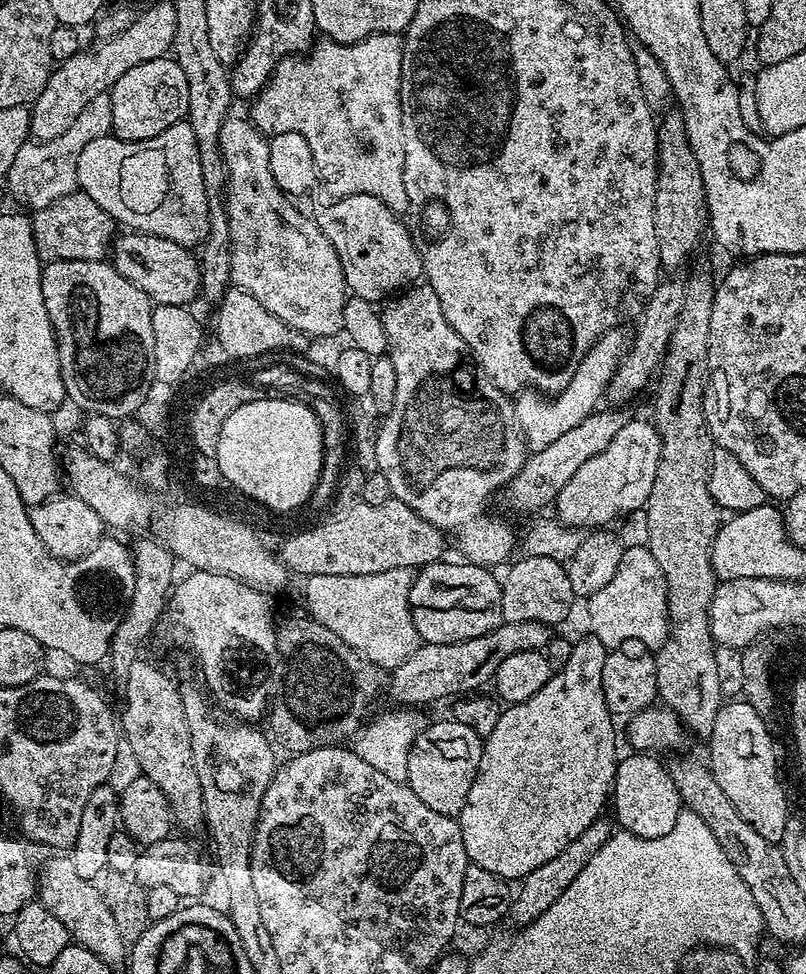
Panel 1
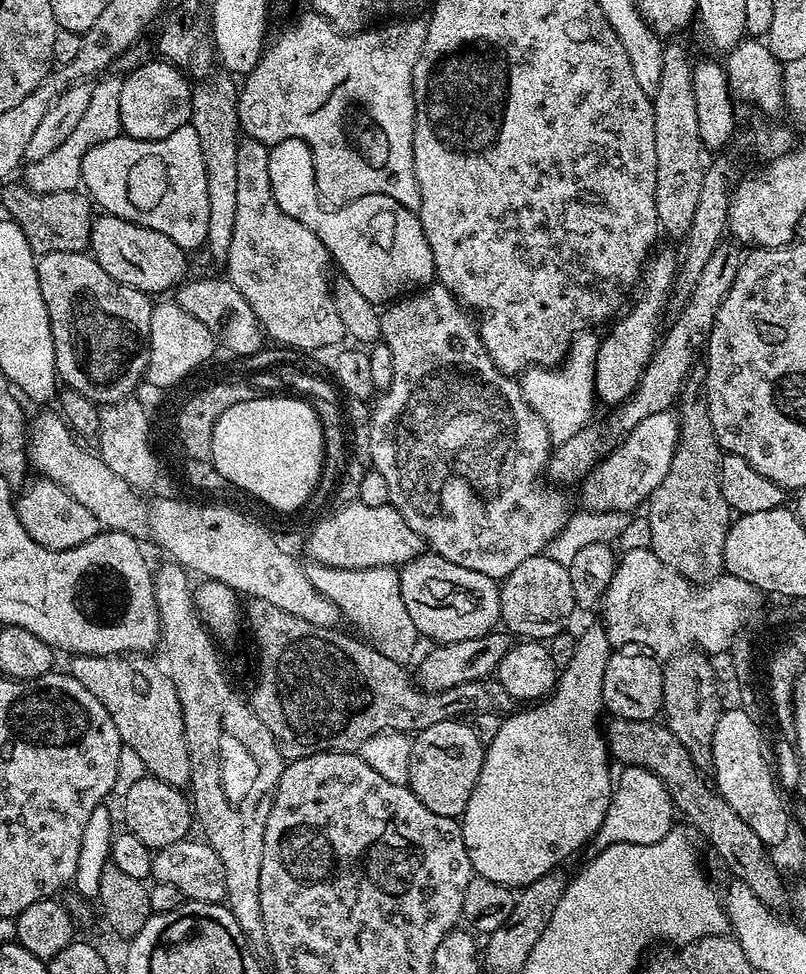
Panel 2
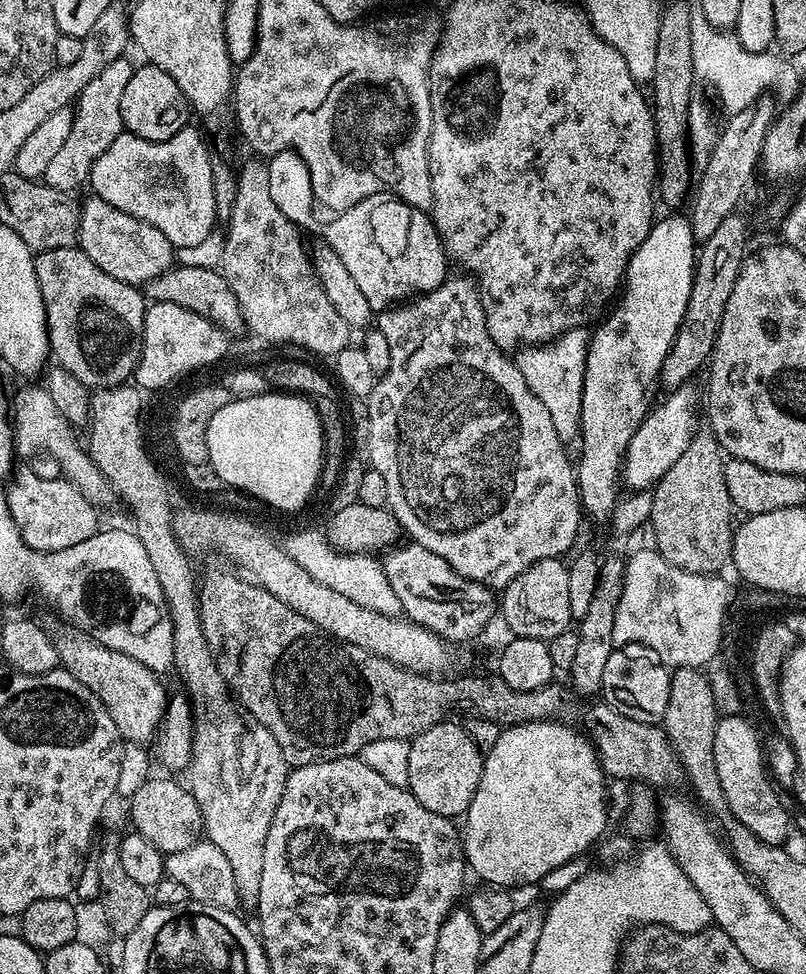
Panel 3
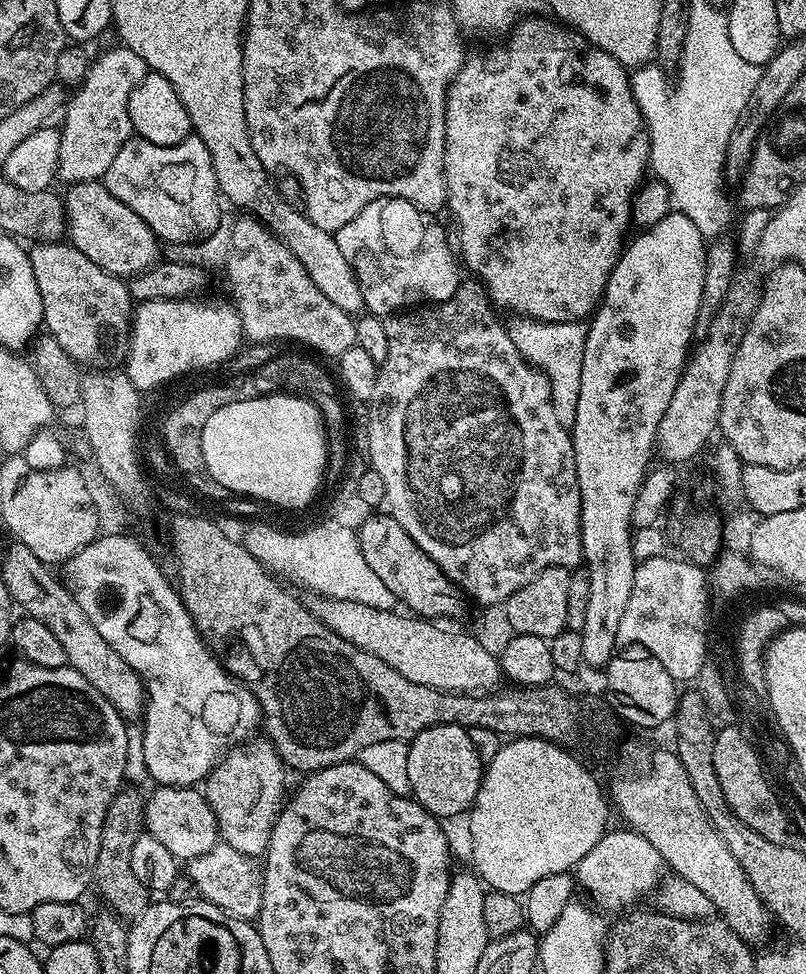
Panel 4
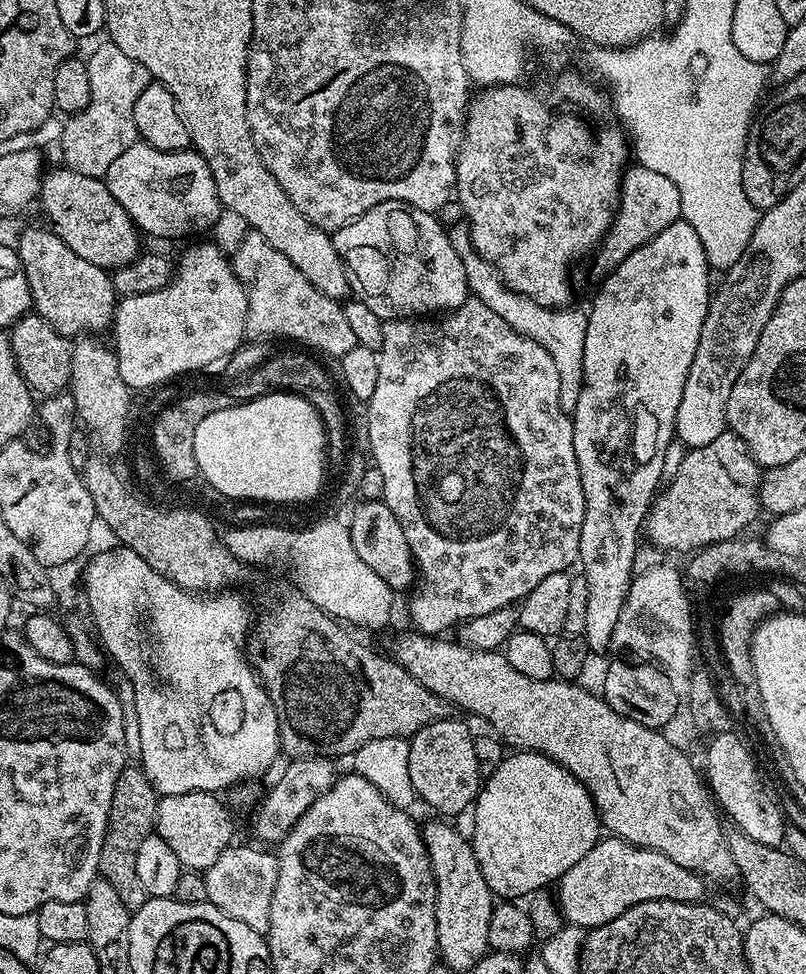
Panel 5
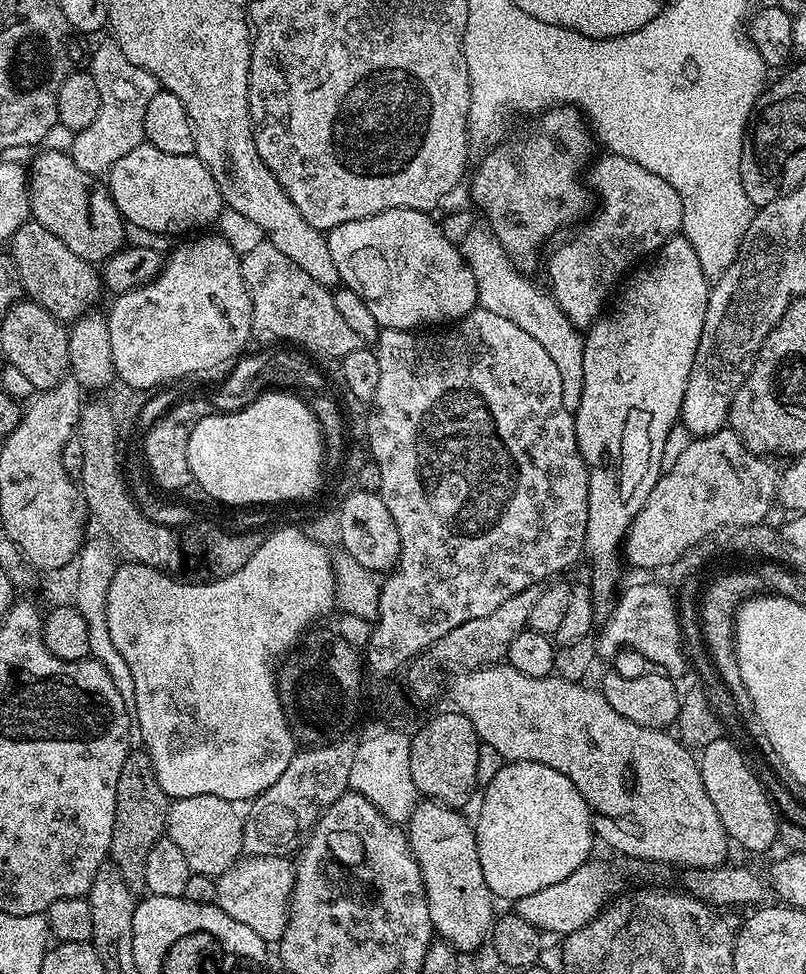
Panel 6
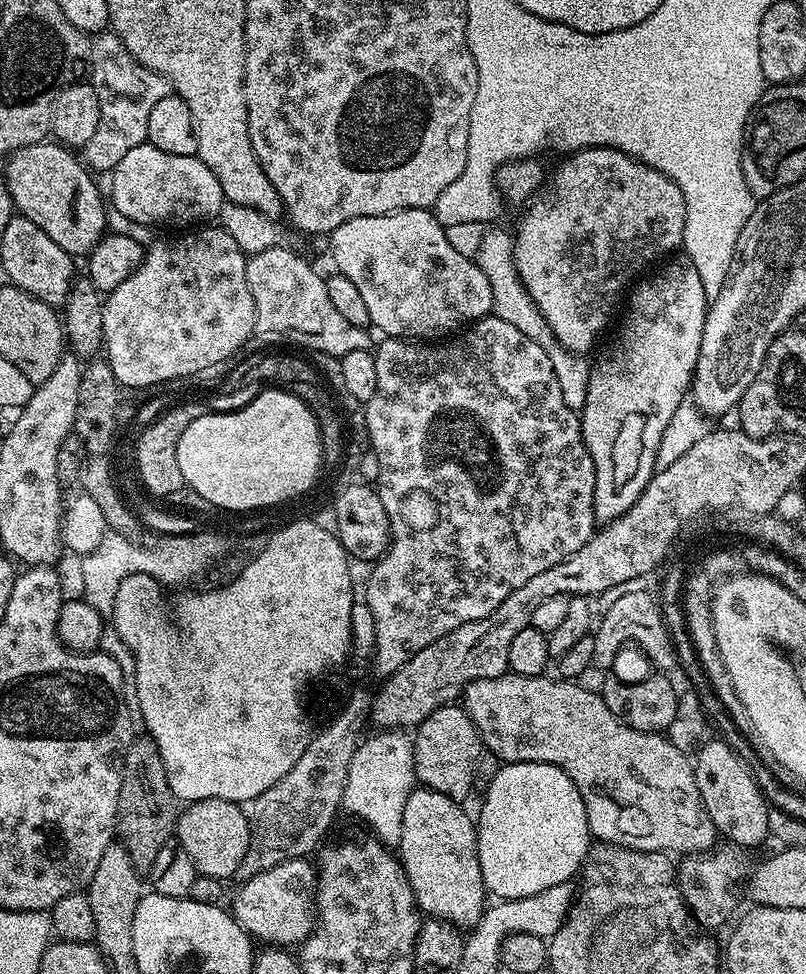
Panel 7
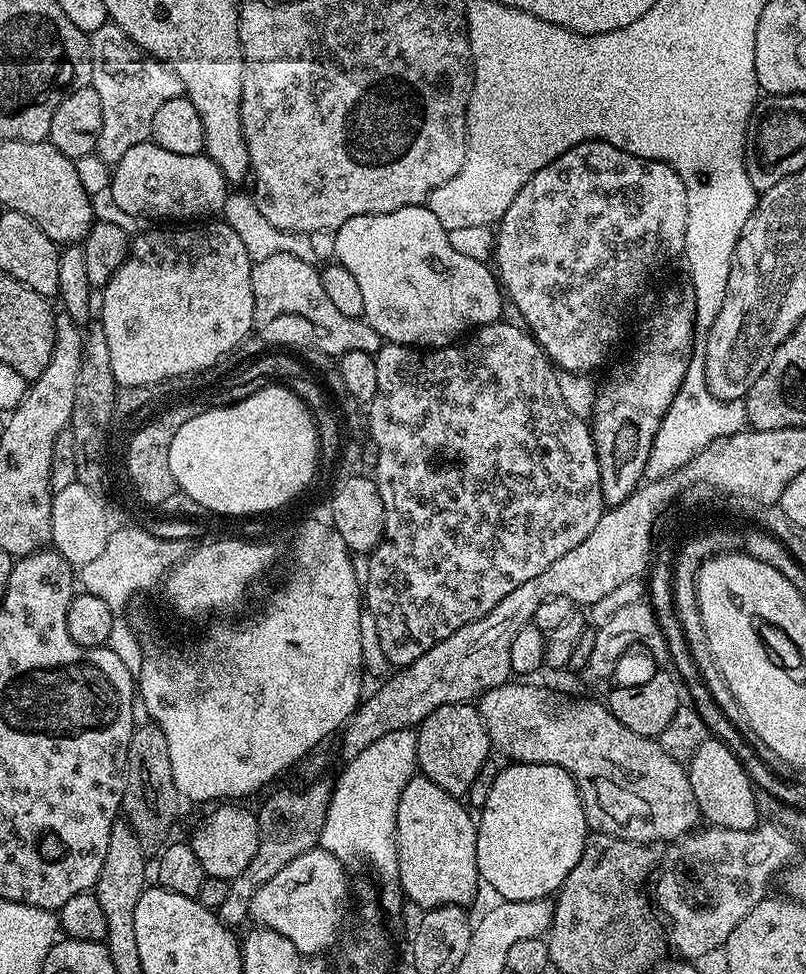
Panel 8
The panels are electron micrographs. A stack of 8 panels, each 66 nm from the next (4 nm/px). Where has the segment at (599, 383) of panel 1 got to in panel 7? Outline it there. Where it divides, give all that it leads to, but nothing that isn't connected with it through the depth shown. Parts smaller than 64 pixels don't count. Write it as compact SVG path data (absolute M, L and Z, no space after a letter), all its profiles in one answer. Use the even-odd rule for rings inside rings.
M485 231L474 257L476 265L486 274L486 282L490 282L490 294L492 295L492 312L502 322L510 322L517 330L522 330L528 336L536 339L546 350L550 362L554 366L554 374L558 378L558 387L562 390L562 399L566 406L573 410L580 410L584 407L584 395L588 385L588 369L585 357L580 354L566 354L556 337L553 336L548 324L542 318L538 306L530 298L530 294L522 286L522 282L516 273L516 264L512 261L512 237L513 233ZM585 360L585 364L584 364Z

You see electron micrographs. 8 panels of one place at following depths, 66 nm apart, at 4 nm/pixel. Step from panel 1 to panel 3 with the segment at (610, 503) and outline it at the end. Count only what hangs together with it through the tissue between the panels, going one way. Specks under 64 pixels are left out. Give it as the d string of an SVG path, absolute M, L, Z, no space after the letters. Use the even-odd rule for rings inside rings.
M695 383L683 384L681 388L673 389L668 398L657 403L649 411L648 416L640 424L640 429L632 436L628 444L628 454L624 458L622 480L628 484L633 493L642 492L659 485L660 479L666 475L682 458L682 454L690 446L698 431L696 424L696 407L701 407L702 396L696 393Z

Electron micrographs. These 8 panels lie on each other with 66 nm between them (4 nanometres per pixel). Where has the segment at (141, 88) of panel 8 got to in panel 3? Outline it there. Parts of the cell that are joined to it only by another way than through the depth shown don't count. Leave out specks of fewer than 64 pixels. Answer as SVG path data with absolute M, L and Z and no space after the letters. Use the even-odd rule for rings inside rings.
M128 58L115 60L98 78L94 78L79 94L74 104L74 115L70 126L70 135L66 137L64 145L58 149L58 155L46 166L42 180L50 187L60 191L75 193L79 184L87 185L92 175L94 162L110 150L114 138L125 131L122 122L122 93L126 91L126 82L130 82L134 64Z

